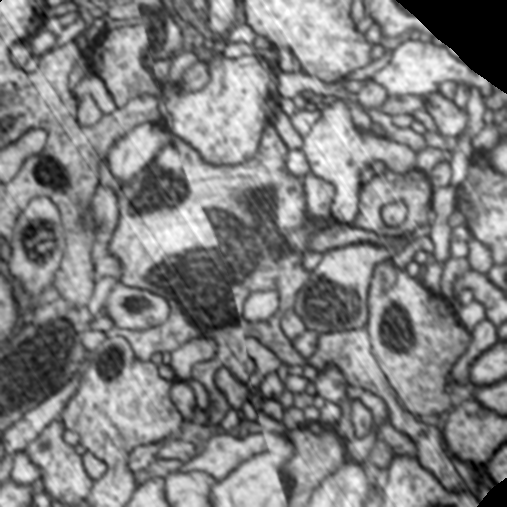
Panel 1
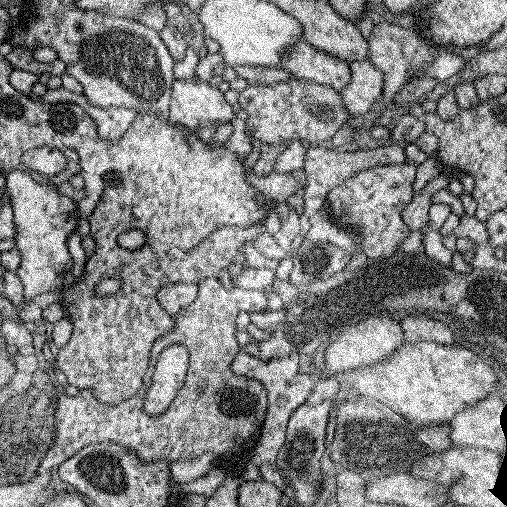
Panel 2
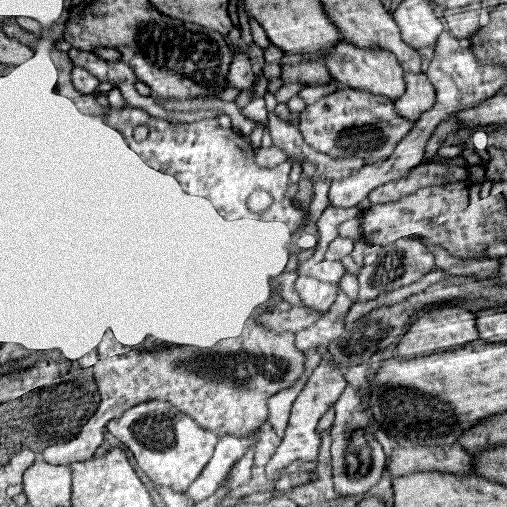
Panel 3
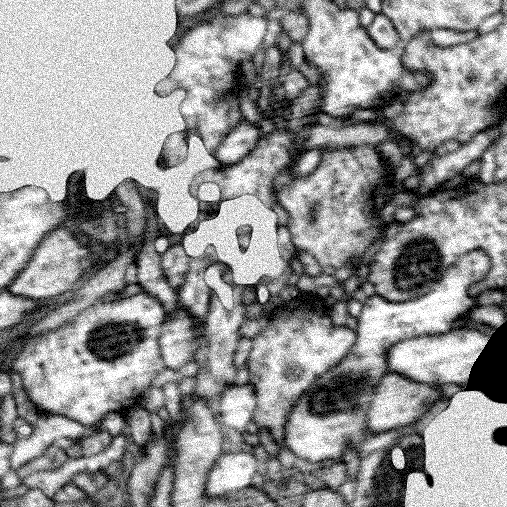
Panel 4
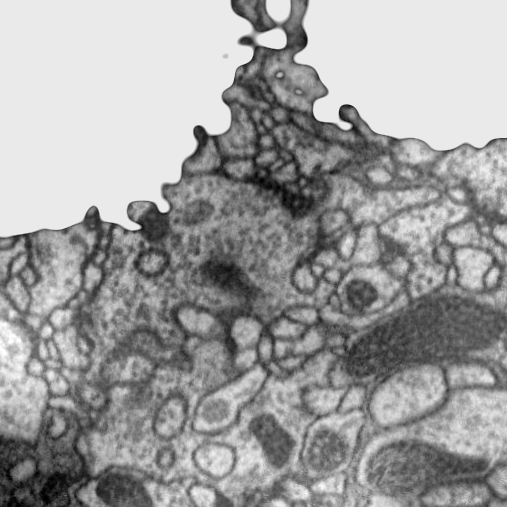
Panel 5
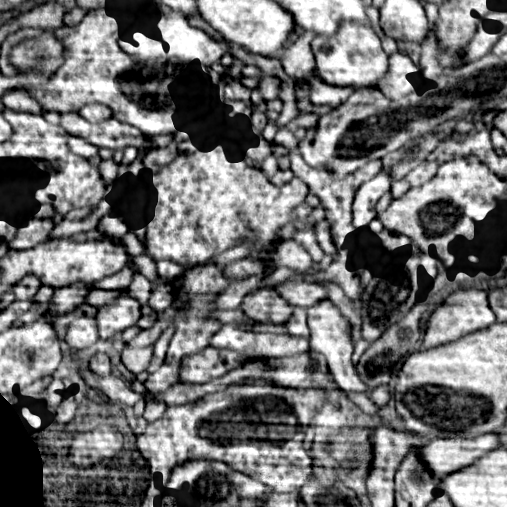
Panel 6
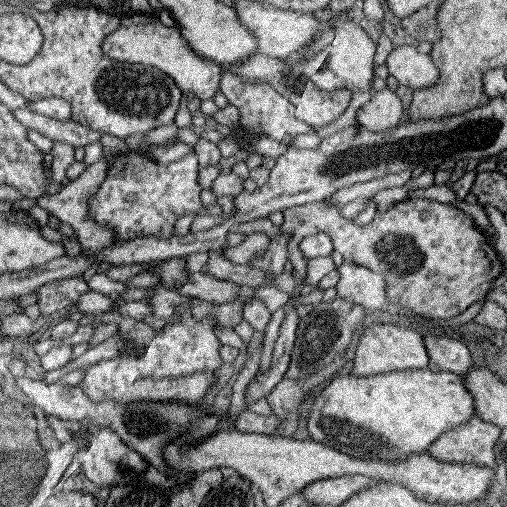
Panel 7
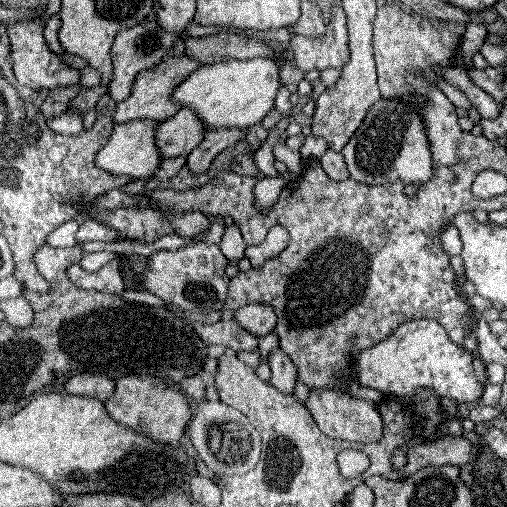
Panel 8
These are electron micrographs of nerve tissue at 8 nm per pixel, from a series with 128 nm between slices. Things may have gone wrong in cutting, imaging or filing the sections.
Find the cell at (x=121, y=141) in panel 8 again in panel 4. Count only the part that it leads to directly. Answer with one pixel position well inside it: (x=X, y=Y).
(x=236, y=405)

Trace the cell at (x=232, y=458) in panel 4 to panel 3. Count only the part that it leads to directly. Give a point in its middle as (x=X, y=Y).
(x=420, y=28)

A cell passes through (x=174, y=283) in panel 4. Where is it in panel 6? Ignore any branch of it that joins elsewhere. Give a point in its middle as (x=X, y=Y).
(x=363, y=208)

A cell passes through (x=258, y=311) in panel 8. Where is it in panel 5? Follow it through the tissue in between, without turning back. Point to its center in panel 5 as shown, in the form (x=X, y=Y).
(x=306, y=316)

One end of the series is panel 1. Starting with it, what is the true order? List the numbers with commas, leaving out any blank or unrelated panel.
1, 8, 5, 2, 3, 6, 7, 4

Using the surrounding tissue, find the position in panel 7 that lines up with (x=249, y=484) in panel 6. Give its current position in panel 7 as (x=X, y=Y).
(x=160, y=478)

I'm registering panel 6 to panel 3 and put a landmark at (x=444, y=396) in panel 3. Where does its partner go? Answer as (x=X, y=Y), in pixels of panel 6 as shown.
(x=487, y=385)

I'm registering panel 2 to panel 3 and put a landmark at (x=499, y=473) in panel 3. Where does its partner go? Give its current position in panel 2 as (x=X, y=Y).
(x=449, y=495)

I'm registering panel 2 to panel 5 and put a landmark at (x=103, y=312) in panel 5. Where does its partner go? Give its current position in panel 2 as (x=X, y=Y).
(x=89, y=291)

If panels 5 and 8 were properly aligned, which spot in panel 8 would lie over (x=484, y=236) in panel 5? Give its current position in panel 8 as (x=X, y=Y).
(x=80, y=241)

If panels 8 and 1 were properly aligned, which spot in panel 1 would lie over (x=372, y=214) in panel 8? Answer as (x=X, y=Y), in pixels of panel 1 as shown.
(x=285, y=263)

